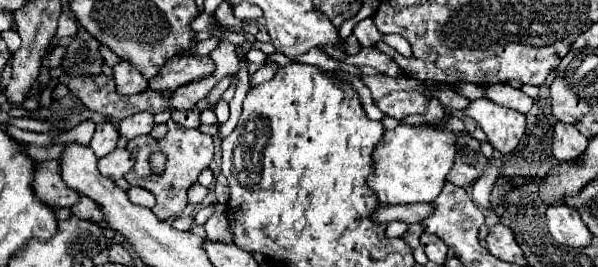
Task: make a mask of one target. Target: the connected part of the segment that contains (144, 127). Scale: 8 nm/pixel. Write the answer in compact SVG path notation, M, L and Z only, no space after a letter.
M143 111L143 113L135 113L131 117L125 117L121 123L119 123L119 133L127 139L133 139L133 137L139 137L139 135L147 135L151 133L153 129L153 115Z

